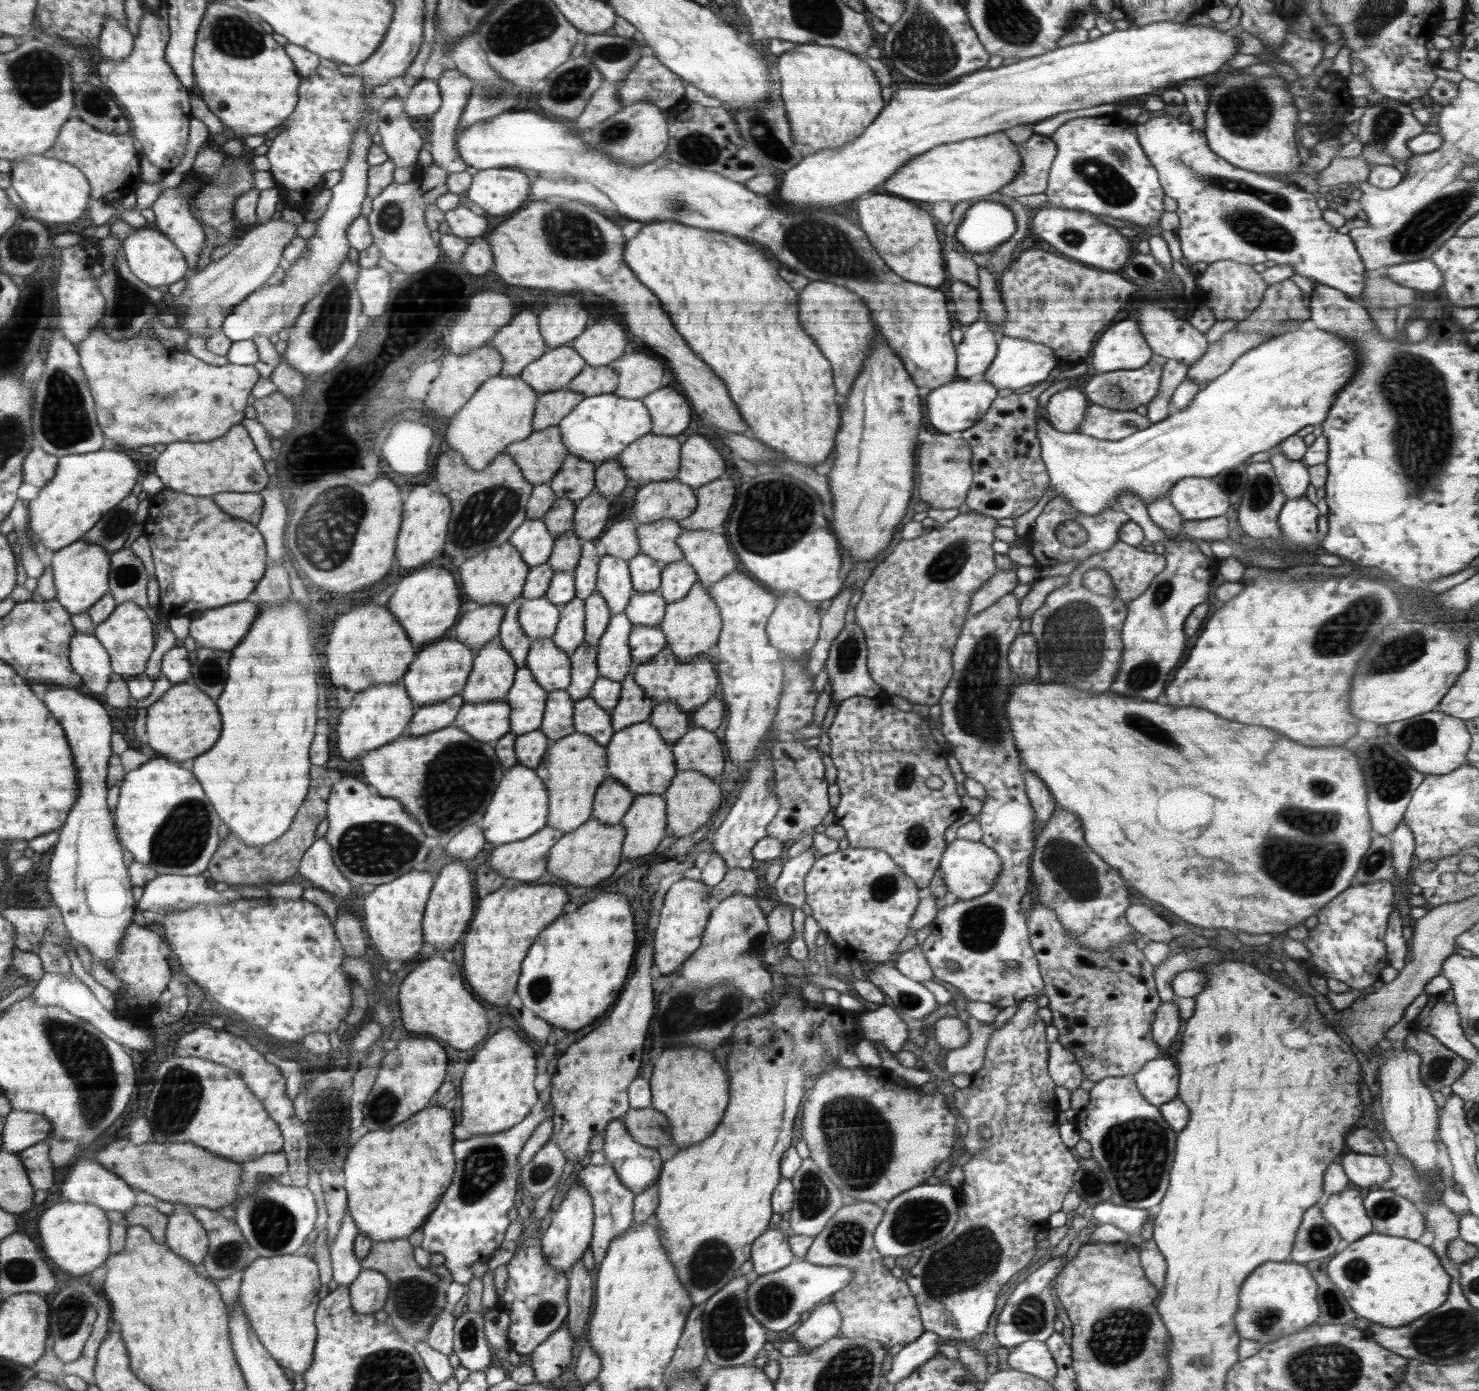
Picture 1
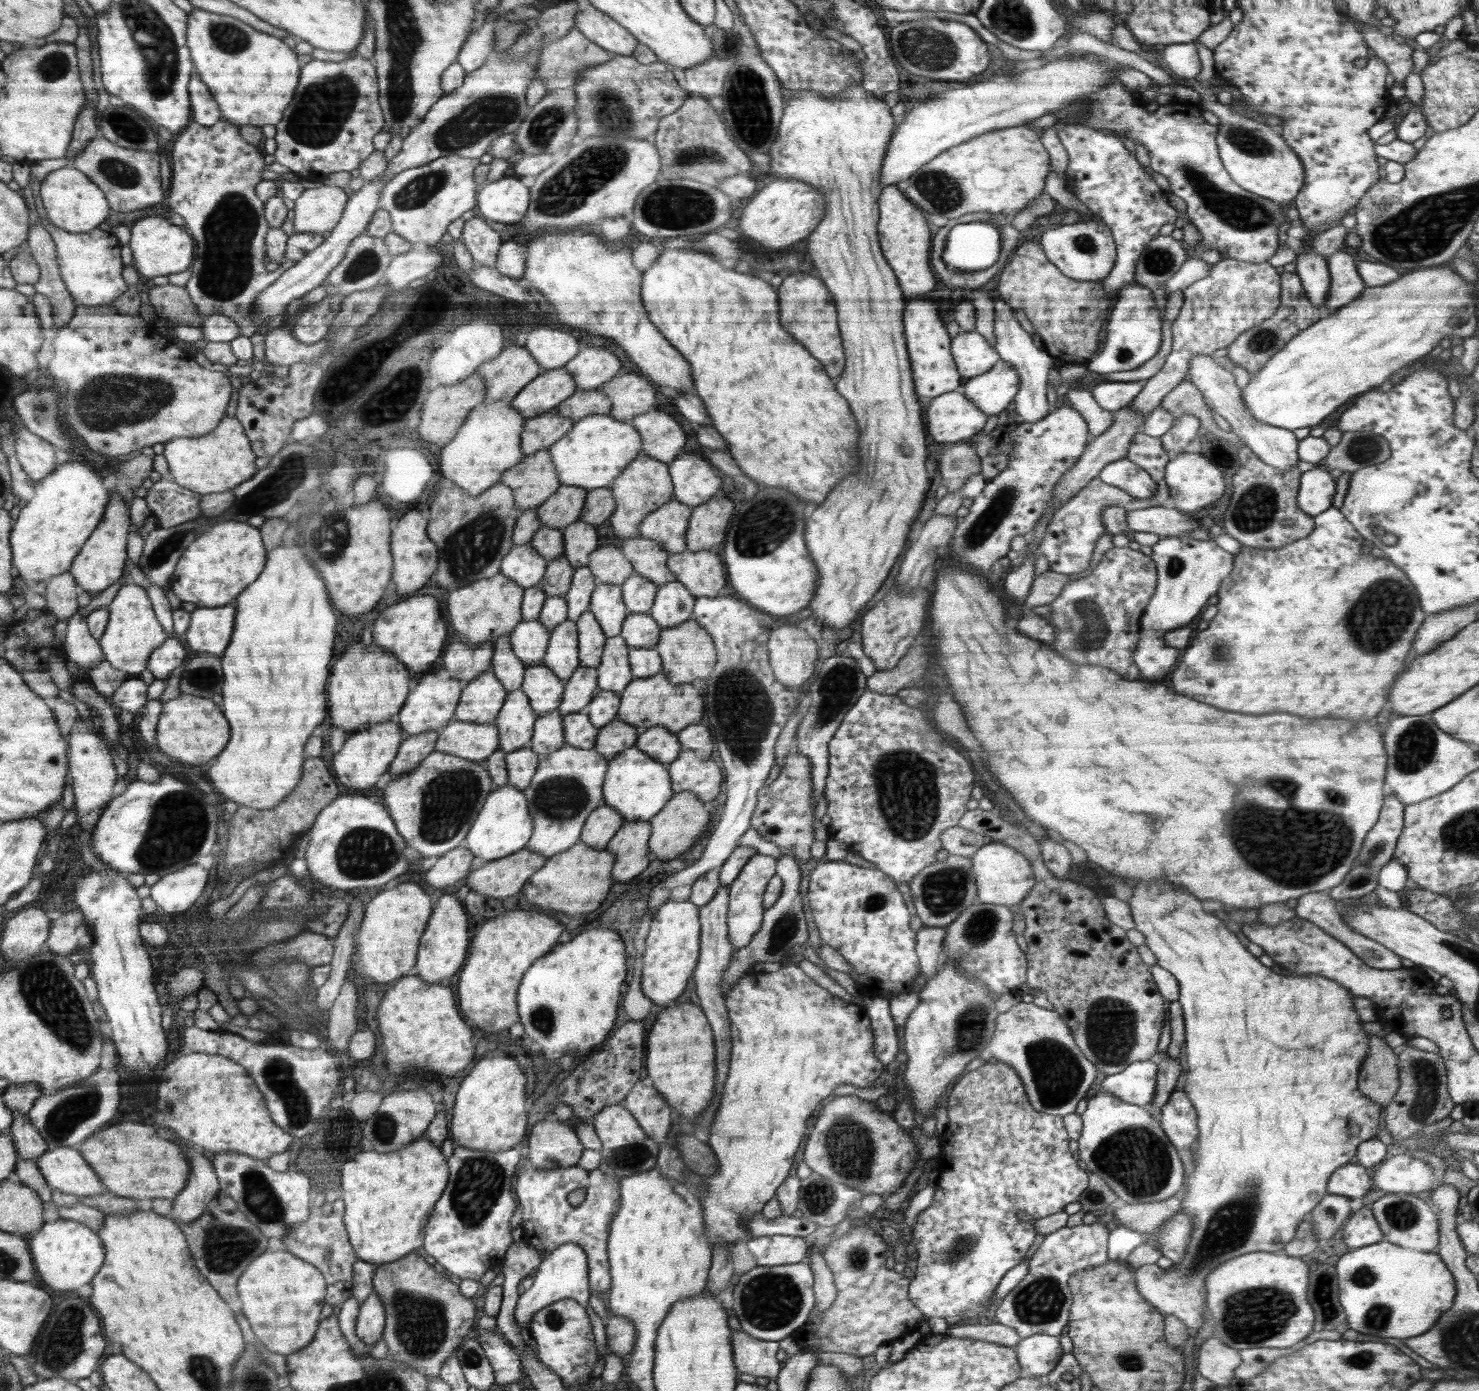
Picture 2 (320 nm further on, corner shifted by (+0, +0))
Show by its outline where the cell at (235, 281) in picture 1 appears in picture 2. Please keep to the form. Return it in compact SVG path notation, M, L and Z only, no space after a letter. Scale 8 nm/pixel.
M324 183L315 189L305 189L295 201L294 232L334 230L346 210L349 194L349 190Z

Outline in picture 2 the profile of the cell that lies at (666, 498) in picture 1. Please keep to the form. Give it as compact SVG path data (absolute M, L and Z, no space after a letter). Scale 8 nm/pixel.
M673 497L641 522L639 536L654 540L674 555L687 550L687 530L694 508Z

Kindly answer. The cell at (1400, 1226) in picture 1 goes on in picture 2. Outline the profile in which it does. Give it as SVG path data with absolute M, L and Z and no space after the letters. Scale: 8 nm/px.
M1386 1193L1372 1204L1371 1212L1378 1221L1383 1240L1420 1252L1436 1250L1439 1243L1439 1216L1427 1200L1416 1197L1414 1193Z

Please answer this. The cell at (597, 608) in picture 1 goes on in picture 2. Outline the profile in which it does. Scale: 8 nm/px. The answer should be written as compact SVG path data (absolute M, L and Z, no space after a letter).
M588 610L577 621L579 664L597 667L601 663L601 654L607 639L600 623Z

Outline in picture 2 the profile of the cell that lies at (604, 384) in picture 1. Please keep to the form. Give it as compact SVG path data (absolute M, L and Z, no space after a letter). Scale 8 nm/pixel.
M595 388L595 390L577 389L570 399L560 403L554 411L562 417L579 422L589 415L609 415L611 413L611 398L606 396L600 388Z

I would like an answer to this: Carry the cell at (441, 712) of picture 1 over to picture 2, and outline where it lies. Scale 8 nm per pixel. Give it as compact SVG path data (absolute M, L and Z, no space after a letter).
M439 728L439 730L429 730L423 734L406 737L395 760L391 763L391 778L398 778L418 768L418 764L435 750L435 744L441 730L442 728Z

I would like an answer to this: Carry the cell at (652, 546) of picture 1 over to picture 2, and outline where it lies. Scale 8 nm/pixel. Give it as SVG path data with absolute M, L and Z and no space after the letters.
M638 536L624 541L621 549L634 565L635 572L652 580L654 584L659 586L676 580L675 573L667 568L671 554L660 543Z

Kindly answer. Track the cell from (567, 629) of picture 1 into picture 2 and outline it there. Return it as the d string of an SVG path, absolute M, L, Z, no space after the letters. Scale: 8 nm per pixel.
M566 619L551 630L550 646L543 664L564 681L579 667L578 629L574 620Z

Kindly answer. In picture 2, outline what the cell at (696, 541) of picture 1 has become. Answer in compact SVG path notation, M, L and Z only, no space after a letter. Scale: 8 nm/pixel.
M688 550L671 555L667 568L676 575L692 596L716 598L726 586L726 574L720 556L710 551L690 552Z

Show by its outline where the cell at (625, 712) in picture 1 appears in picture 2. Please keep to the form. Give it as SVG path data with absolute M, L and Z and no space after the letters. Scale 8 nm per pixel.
M616 718L607 726L599 729L594 749L610 762L619 752L635 746L638 738L637 728Z

